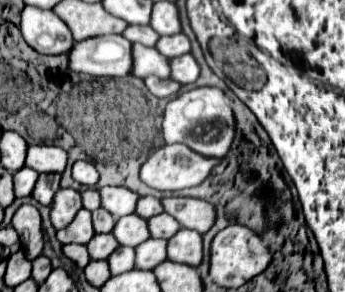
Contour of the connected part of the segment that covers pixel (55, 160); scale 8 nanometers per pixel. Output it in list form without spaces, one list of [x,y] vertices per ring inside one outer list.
[[[32,145],[28,147],[26,165],[38,173],[64,173],[68,165],[68,153],[56,145]]]

